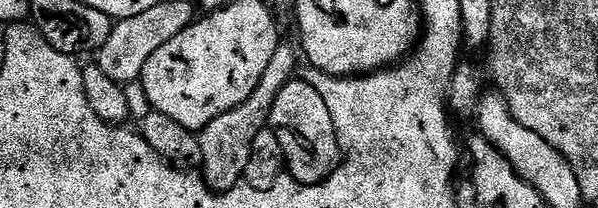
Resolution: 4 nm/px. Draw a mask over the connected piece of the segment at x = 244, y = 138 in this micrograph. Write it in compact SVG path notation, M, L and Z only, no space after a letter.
M286 44L278 45L276 52L272 52L272 60L268 60L268 68L264 68L264 76L260 76L260 84L256 84L252 96L248 96L244 104L232 108L232 112L216 116L216 120L212 120L212 124L205 126L198 134L202 157L200 173L211 190L231 190L245 179L248 156L252 156L252 140L256 140L257 134L267 129L270 109L272 104L276 104L276 96L280 96L280 88L284 88L284 84L288 84L295 77L294 68L298 64L298 58L300 62L300 54L295 47L294 50Z

